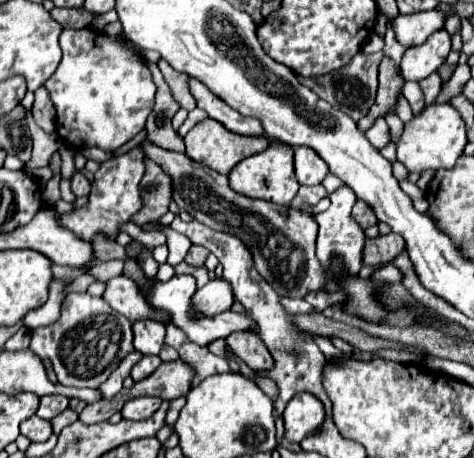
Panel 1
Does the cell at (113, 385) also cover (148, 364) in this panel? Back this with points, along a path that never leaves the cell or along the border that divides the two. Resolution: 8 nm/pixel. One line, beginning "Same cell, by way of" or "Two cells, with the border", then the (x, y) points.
Two cells, with the border (130, 376), (132, 368), (143, 358), (143, 355)

